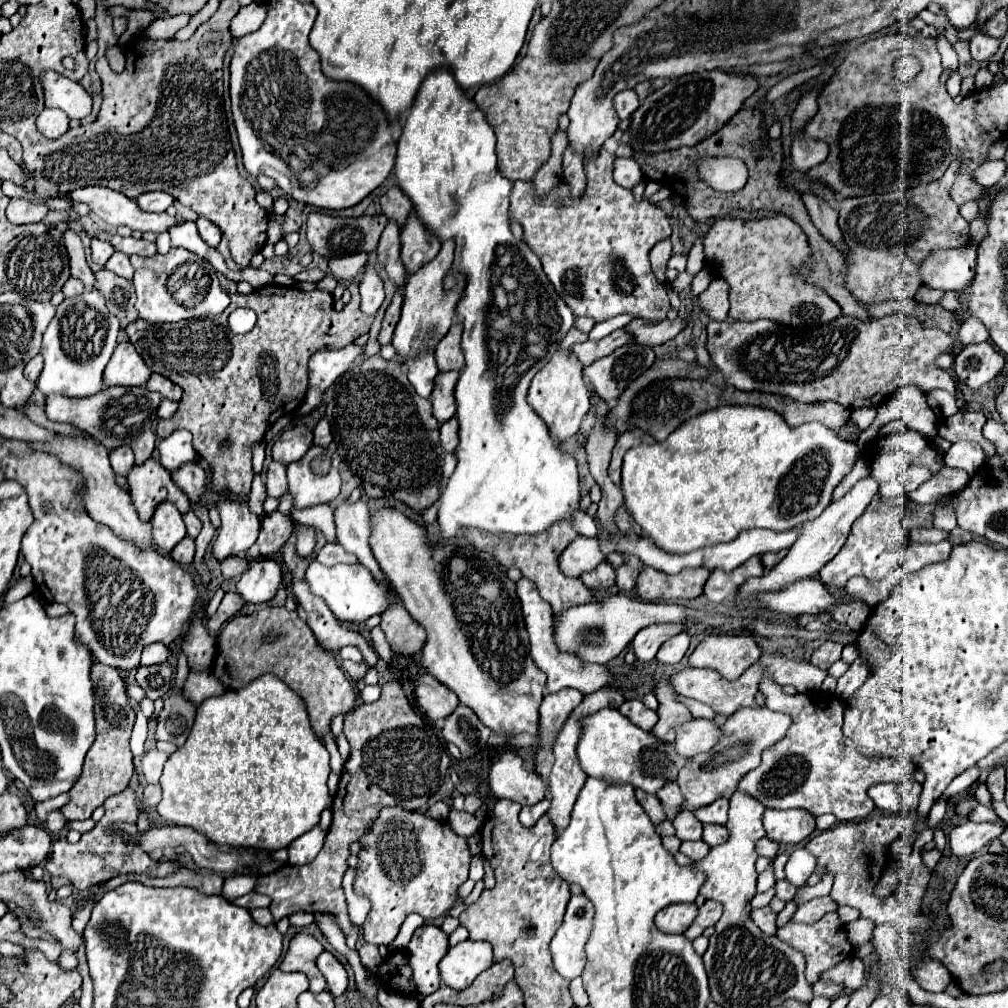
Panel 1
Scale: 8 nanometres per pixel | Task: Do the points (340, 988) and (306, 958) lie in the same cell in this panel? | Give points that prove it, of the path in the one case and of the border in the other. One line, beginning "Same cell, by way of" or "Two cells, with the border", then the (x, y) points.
Two cells, with the border (324, 950), (316, 958), (316, 966), (325, 978), (326, 989)

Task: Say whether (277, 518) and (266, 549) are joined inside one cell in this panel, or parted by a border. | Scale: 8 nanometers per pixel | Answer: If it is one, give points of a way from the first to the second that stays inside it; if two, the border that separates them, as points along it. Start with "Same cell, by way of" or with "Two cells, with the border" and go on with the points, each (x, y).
Same cell, by way of (274, 546)

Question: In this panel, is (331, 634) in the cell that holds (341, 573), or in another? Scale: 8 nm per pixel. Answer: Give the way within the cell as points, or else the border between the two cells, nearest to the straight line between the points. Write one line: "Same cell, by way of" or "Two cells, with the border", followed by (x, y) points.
Two cells, with the border (305, 580), (309, 584), (310, 590), (316, 596), (321, 596), (332, 611), (332, 614), (342, 624), (346, 625)

